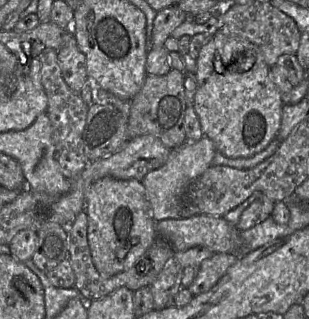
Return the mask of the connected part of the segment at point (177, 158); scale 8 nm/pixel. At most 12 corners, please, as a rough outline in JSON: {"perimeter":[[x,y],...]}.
{"perimeter":[[206,136],[172,150],[144,176],[151,217],[199,213],[188,189],[212,166]]}

